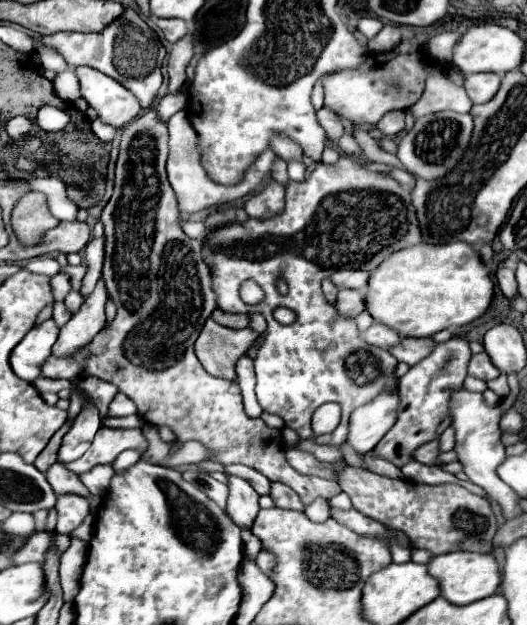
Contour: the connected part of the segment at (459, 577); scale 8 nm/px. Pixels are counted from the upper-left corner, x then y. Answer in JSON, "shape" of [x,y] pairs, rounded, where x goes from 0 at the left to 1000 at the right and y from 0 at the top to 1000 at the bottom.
{"shape":[[[858,882],[846,888],[831,888],[812,901],[816,920],[824,920],[835,933],[839,955],[861,968],[899,965],[907,958],[930,955],[941,949],[949,936],[949,907],[934,885],[896,885],[896,882]]]}

